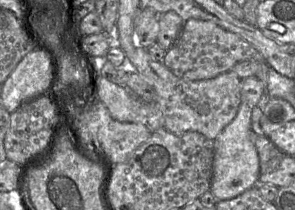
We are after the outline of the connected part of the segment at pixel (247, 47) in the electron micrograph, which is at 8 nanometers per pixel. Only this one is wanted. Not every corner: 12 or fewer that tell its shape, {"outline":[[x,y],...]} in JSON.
{"outline":[[184,21],[163,64],[199,81],[245,60],[266,93],[270,66],[237,34],[213,22]]}

